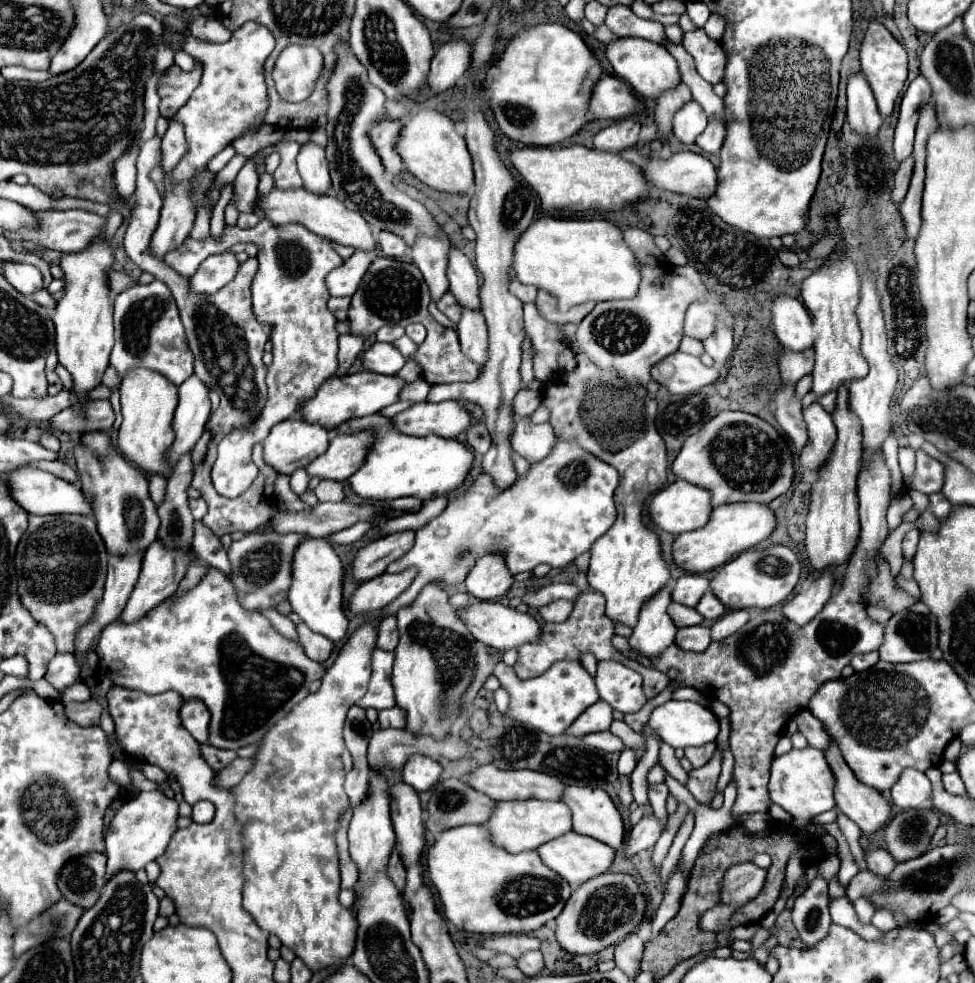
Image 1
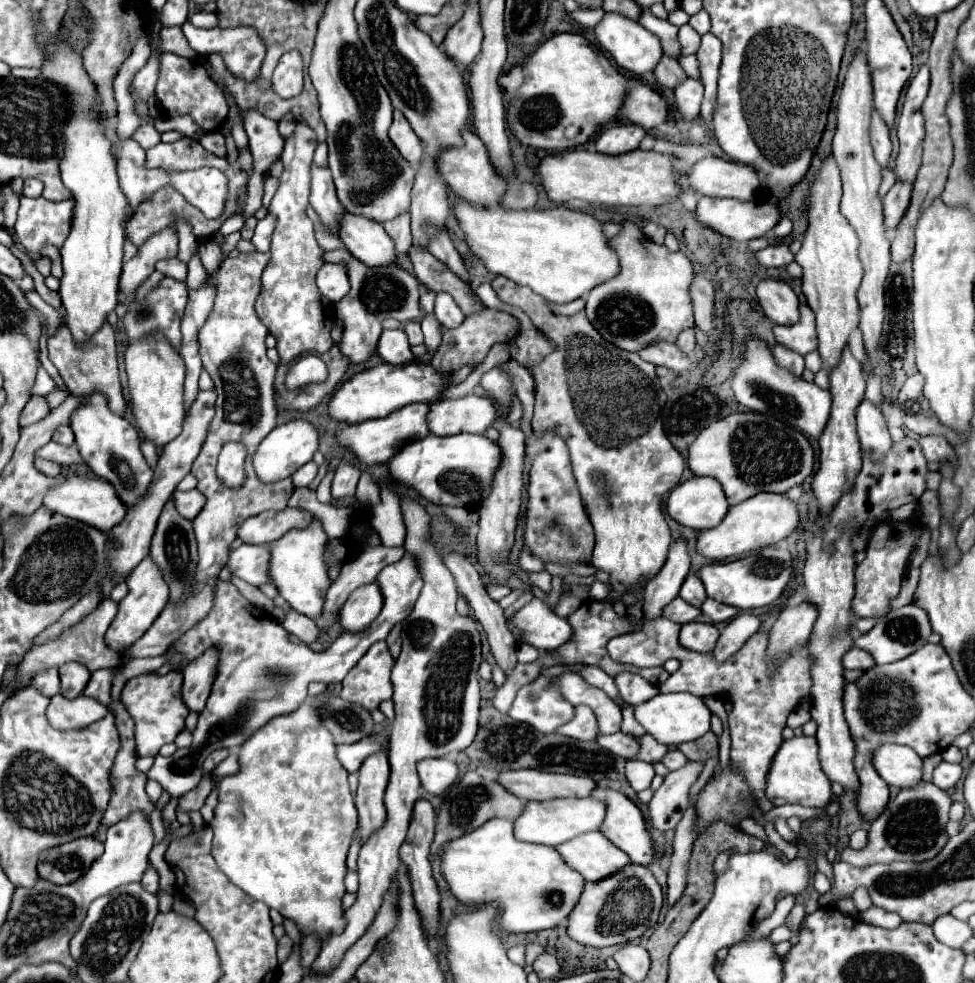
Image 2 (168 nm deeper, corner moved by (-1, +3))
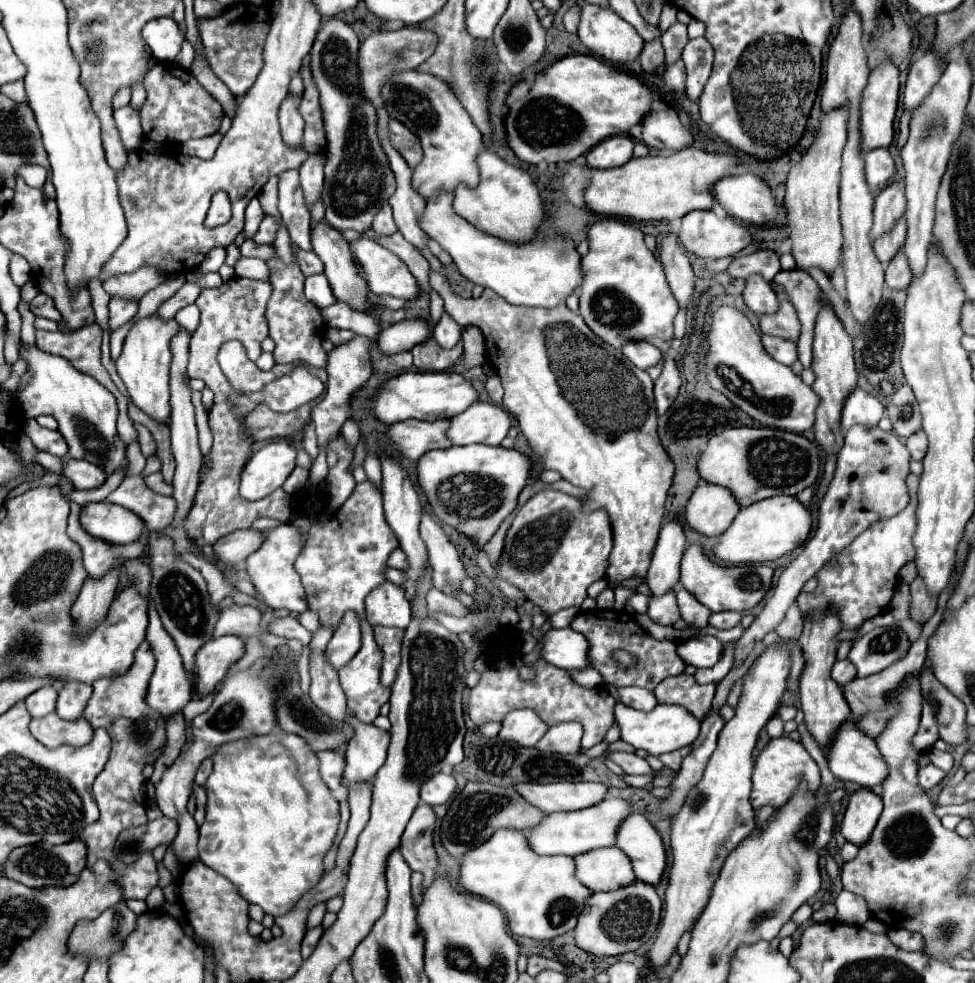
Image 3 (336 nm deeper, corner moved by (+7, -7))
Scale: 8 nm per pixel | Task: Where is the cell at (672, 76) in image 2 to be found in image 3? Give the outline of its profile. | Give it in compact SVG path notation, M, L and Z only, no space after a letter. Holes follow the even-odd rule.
M661 40L645 42L639 60L641 60L643 72L647 72L647 74L659 74L657 68L665 64L665 52L663 52L663 46L661 46Z

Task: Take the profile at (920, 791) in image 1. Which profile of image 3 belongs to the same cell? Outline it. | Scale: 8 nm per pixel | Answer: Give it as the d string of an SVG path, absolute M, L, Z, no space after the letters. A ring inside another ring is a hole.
M849 720L839 728L839 734L835 736L833 744L829 746L829 770L839 778L839 780L847 780L847 782L855 782L859 786L879 786L885 782L887 778L887 764L879 752L879 748L875 746L875 740L867 738L865 734L861 734Z

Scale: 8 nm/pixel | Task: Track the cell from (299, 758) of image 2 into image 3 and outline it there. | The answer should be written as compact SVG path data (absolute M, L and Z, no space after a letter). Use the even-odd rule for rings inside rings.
M275 730L267 736L251 736L245 740L227 742L213 754L213 772L207 778L205 790L207 790L207 816L205 816L203 826L199 828L199 858L201 858L201 862L207 864L209 868L213 868L215 872L219 872L221 876L225 876L231 884L235 884L241 898L247 900L249 904L261 906L265 914L271 914L275 918L287 914L301 900L303 894L307 894L311 888L315 888L319 884L319 880L323 876L323 858L331 850L335 836L337 836L337 830L339 830L339 802L333 798L327 784L321 780L319 760L315 756L315 752L309 748L309 744L301 736L289 734L283 730Z

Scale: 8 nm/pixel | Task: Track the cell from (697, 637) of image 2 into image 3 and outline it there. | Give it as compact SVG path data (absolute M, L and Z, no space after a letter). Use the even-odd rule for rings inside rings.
M697 634L689 640L677 644L677 654L685 664L693 664L695 668L709 668L719 660L723 652L723 644L715 636Z

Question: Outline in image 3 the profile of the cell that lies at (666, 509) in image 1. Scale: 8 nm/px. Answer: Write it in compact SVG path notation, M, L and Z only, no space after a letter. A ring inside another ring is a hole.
M701 484L685 504L685 524L705 536L723 534L739 512L737 500L715 484Z

